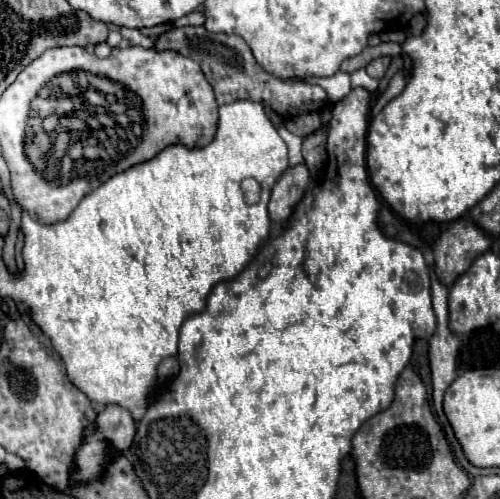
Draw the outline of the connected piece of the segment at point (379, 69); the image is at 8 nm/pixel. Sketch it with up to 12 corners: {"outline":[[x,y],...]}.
{"outline":[[378,57],[366,65],[370,77],[380,79],[390,57]]}

